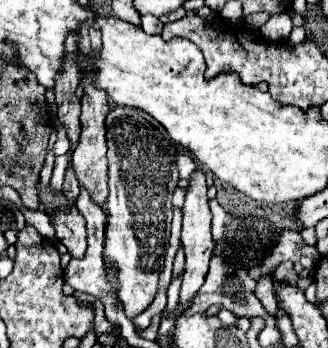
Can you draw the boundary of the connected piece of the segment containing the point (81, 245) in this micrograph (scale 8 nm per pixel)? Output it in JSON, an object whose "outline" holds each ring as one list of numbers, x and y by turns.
{"outline":[[68,207,66,211,54,213,52,225,56,229,56,239,66,245,68,253,74,259,82,259,86,255,86,225,78,209]]}

